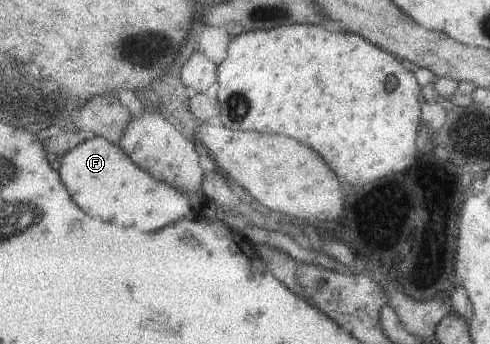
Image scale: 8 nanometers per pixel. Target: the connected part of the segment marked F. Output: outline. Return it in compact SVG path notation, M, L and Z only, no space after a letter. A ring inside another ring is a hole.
M94 136L81 142L61 157L61 179L79 207L91 215L121 227L135 227L139 231L159 231L182 219L198 217L209 205L205 193L189 196L171 184L158 180L105 137Z

